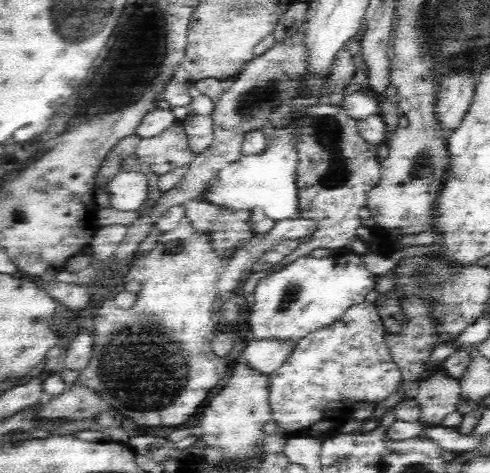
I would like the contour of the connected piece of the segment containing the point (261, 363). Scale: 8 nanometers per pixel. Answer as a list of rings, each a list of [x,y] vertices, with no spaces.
[[[250,338],[250,344],[244,350],[244,360],[256,374],[268,374],[272,376],[288,358],[294,344],[286,344],[280,340],[254,340]]]

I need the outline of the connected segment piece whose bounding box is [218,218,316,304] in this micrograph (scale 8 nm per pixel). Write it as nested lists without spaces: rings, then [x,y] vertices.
[[[300,218],[300,220],[280,220],[274,224],[274,228],[270,232],[254,234],[252,240],[242,246],[242,250],[238,250],[238,252],[234,250],[232,258],[228,256],[228,260],[224,260],[226,272],[224,272],[222,280],[218,282],[218,288],[220,288],[218,304],[222,302],[222,298],[230,298],[230,292],[238,286],[242,272],[244,270],[250,272],[250,268],[262,258],[264,252],[272,250],[274,246],[278,246],[284,240],[304,240],[314,230],[316,230],[314,220]]]

